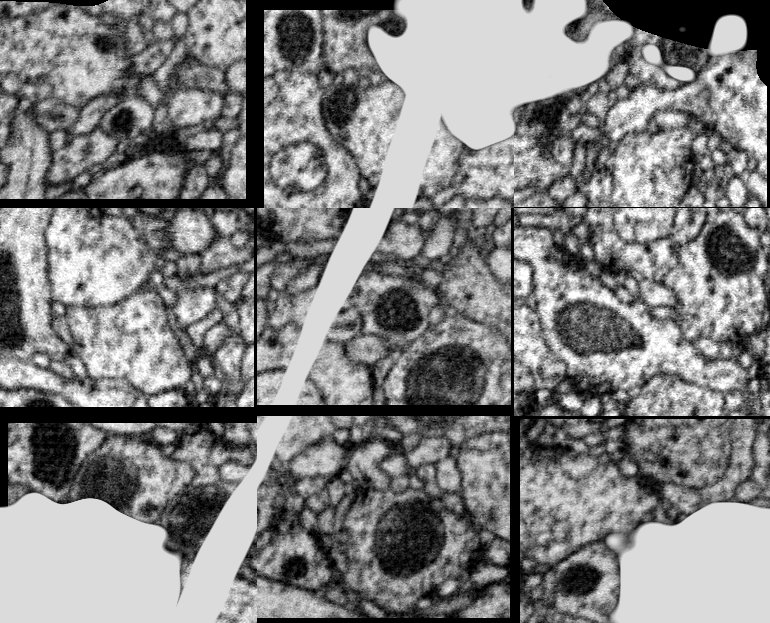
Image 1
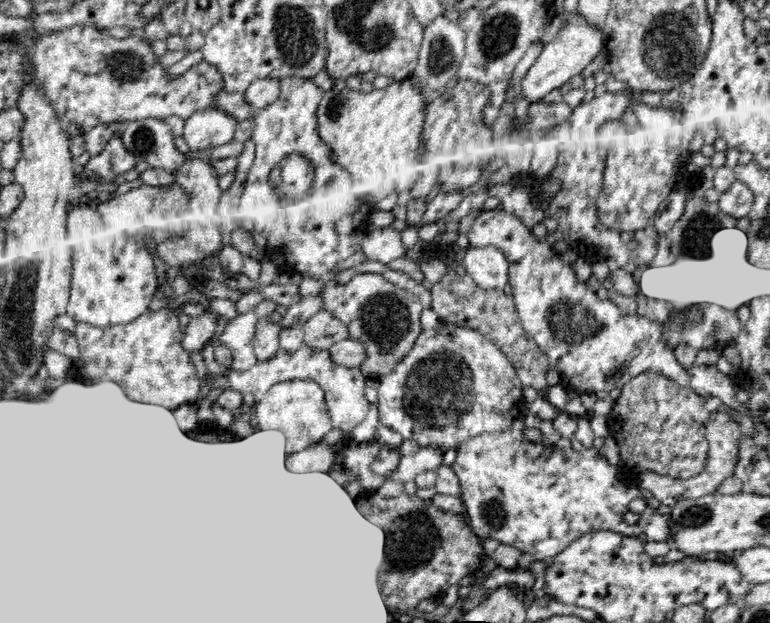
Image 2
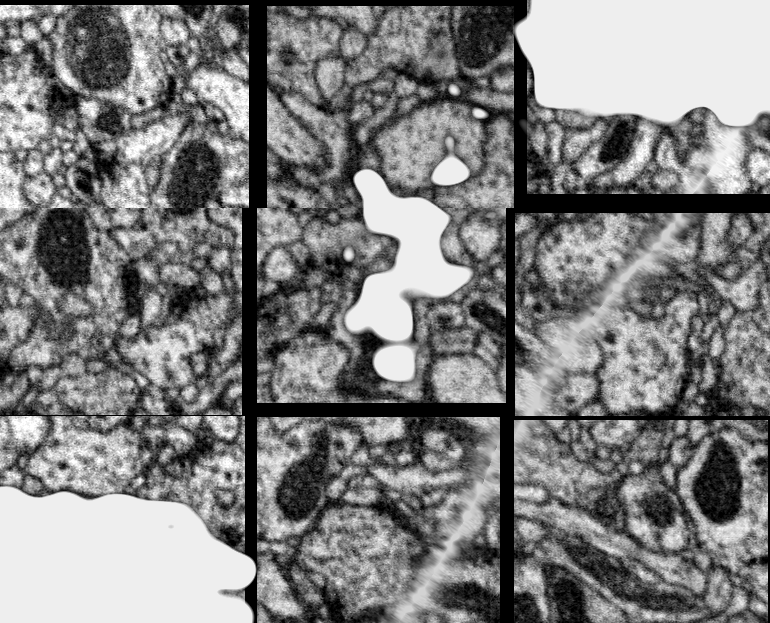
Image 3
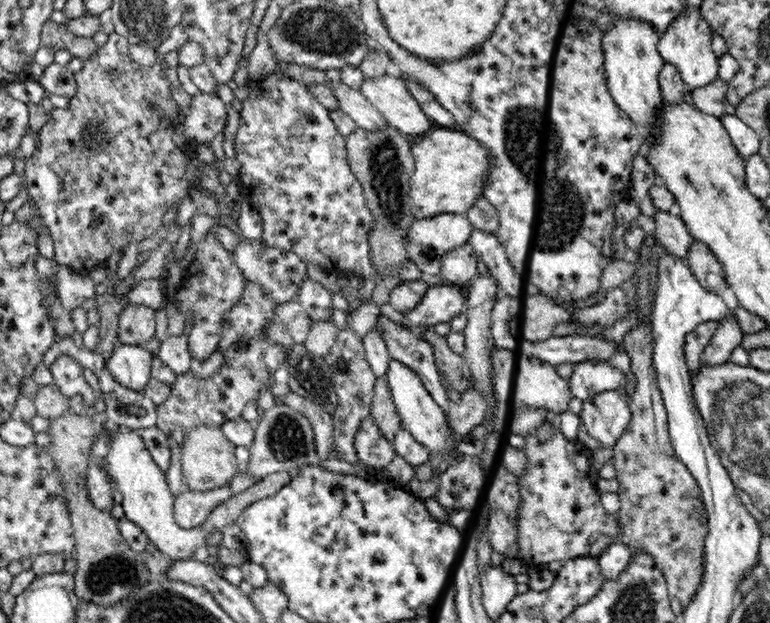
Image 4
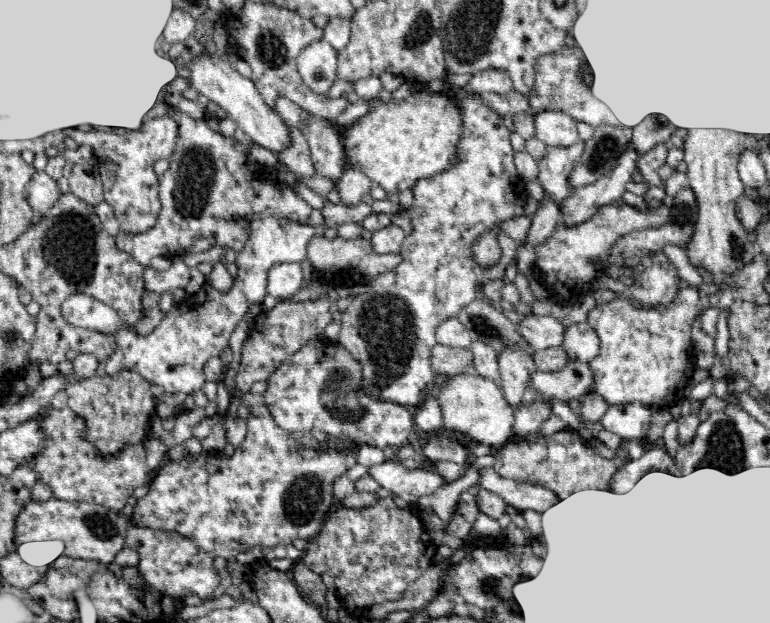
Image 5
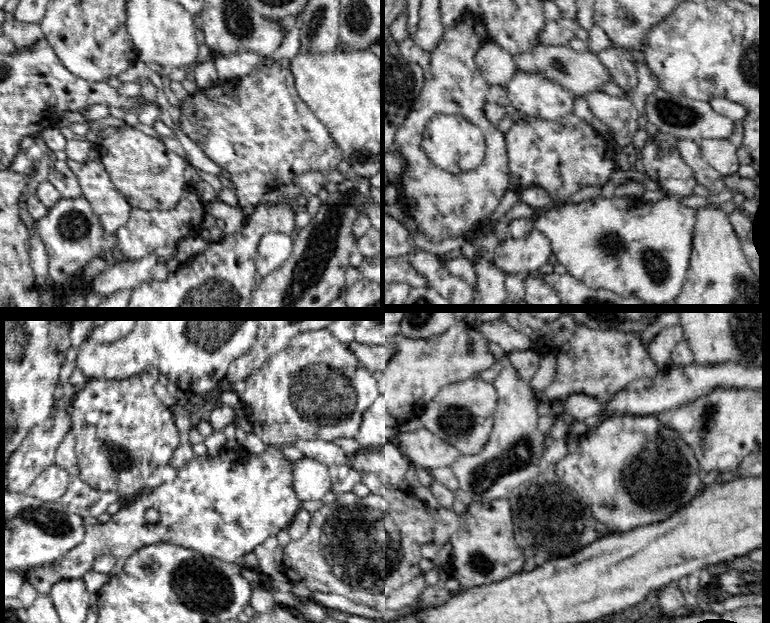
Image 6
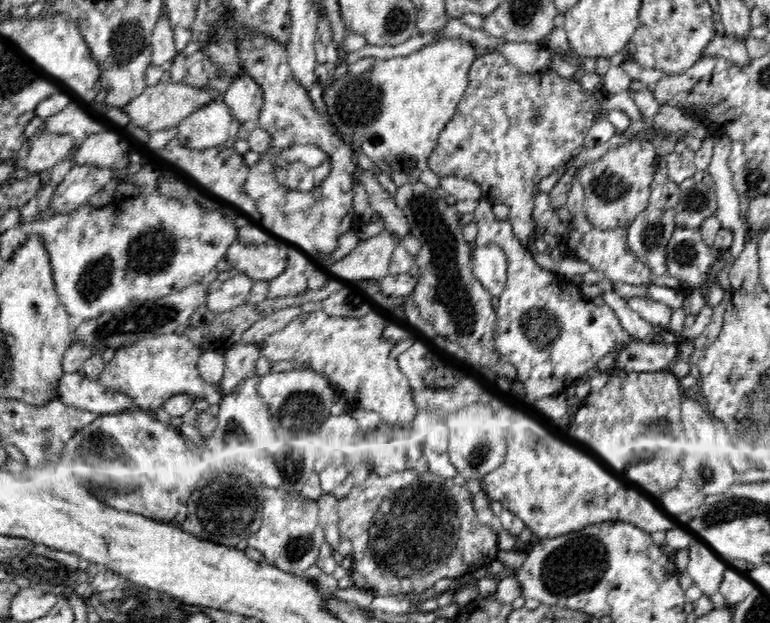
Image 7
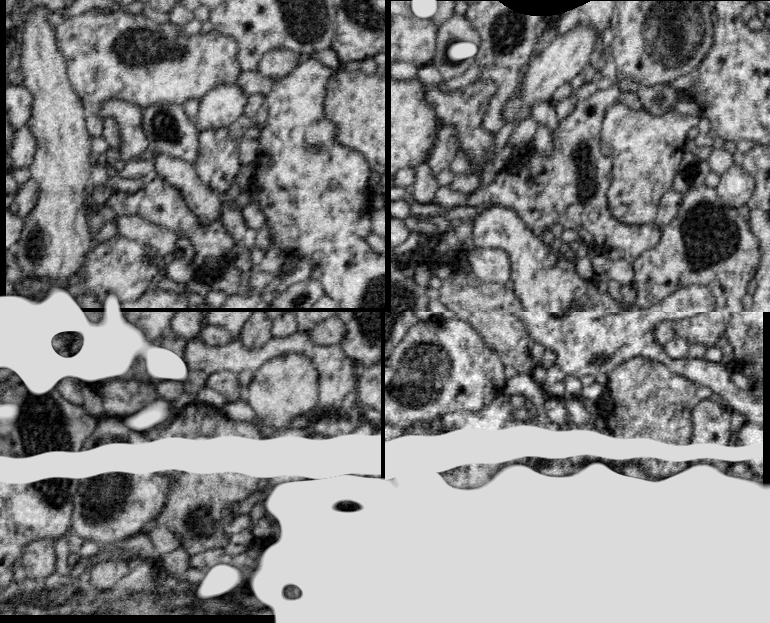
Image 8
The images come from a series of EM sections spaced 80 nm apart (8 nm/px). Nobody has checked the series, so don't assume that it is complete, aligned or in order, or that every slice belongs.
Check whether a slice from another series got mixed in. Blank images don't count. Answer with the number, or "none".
4

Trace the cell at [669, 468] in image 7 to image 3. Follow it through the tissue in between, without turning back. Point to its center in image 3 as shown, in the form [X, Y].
[105, 399]

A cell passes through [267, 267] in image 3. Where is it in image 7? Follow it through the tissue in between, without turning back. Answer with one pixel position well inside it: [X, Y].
[490, 265]

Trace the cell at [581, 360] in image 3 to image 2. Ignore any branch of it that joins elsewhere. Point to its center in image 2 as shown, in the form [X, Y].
[200, 329]

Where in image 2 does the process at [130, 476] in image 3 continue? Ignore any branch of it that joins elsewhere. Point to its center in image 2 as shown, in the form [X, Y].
[724, 433]

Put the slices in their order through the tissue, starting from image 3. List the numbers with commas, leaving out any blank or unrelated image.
3, 5, 8, 2, 1, 6, 7

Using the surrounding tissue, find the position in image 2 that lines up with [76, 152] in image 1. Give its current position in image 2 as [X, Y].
[94, 167]

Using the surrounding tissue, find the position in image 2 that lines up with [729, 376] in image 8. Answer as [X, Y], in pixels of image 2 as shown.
[738, 392]

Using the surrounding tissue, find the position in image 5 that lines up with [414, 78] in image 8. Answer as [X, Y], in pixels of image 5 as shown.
[360, 93]

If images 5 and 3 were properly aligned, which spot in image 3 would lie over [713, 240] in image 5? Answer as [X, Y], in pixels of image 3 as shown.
[711, 250]

